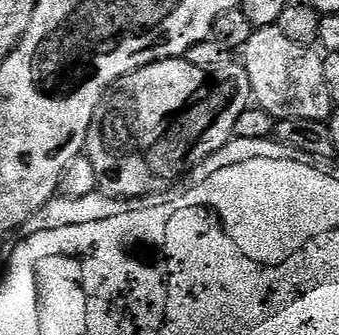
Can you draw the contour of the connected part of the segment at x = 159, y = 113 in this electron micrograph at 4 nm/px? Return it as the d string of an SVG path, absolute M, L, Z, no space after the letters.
M170 57L164 61L149 63L137 71L133 71L129 75L117 79L117 83L112 85L106 95L103 96L103 101L97 107L97 111L93 115L93 123L87 132L85 154L90 163L93 163L93 168L96 171L98 192L107 199L140 199L152 193L161 193L173 188L203 160L209 159L209 155L213 155L213 151L221 151L221 147L225 147L225 143L231 140L233 134L236 132L235 124L242 119L243 112L247 109L247 104L250 106L252 101L249 75L242 64L239 63L232 63L220 69L202 69L201 67L193 67L193 63L189 63L184 58Z

